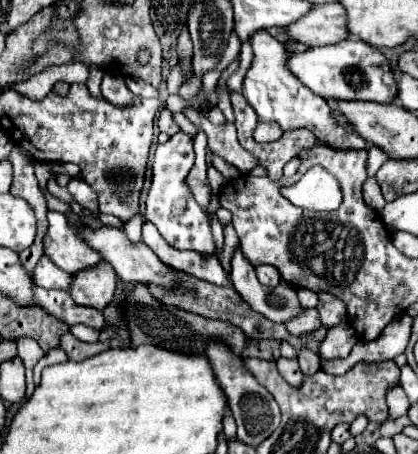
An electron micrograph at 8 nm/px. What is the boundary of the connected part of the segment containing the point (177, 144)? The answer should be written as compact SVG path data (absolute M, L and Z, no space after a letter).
M178 132L168 142L158 144L152 162L152 180L146 194L144 214L146 220L158 228L158 232L170 246L178 250L196 250L200 254L214 254L214 240L212 240L208 216L196 204L186 184L186 176L192 166L194 166L194 150L192 150L192 138L188 134Z

